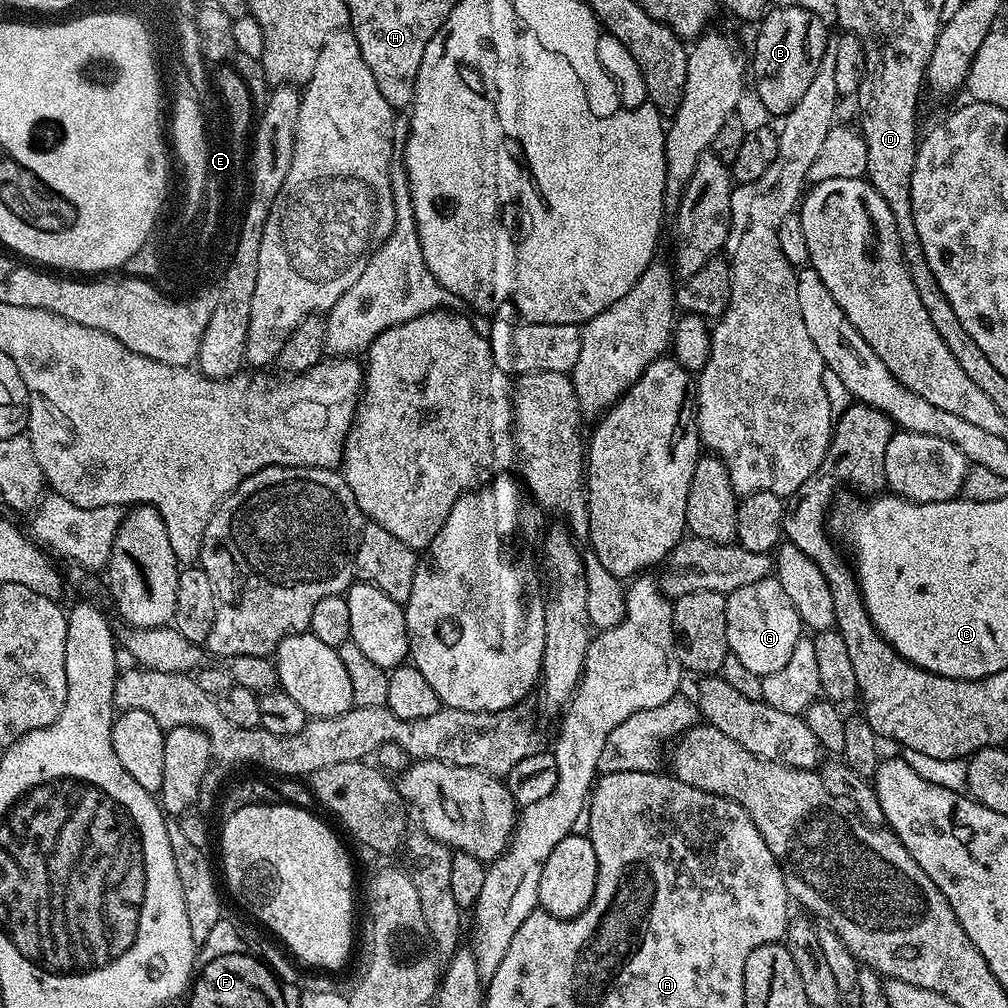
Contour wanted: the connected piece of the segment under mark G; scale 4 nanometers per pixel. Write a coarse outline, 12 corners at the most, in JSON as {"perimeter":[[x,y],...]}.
{"perimeter":[[780,581],[727,593],[731,655],[765,676],[802,639]]}

